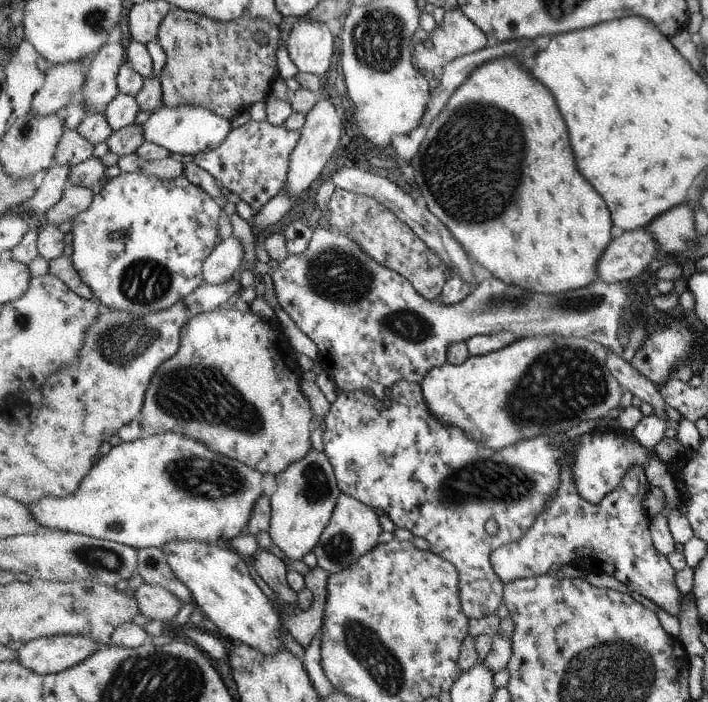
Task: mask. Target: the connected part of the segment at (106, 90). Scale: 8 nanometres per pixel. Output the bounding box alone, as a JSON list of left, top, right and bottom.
[84,41,128,113]

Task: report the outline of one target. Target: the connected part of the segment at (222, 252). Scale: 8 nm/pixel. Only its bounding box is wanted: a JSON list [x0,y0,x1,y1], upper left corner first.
[206,235,244,285]

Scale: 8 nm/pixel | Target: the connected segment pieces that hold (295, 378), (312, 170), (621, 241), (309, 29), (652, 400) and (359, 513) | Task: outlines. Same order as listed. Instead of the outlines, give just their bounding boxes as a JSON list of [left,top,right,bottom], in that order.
[[140,306,312,474],[284,94,342,199],[597,228,661,283],[286,17,334,78],[606,348,670,419],[313,493,382,575]]

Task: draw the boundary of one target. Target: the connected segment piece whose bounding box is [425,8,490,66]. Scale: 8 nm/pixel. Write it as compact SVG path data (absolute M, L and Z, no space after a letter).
M459 8L445 11L440 25L425 35L425 39L442 56L443 66L458 57L484 49L490 43L488 36Z

